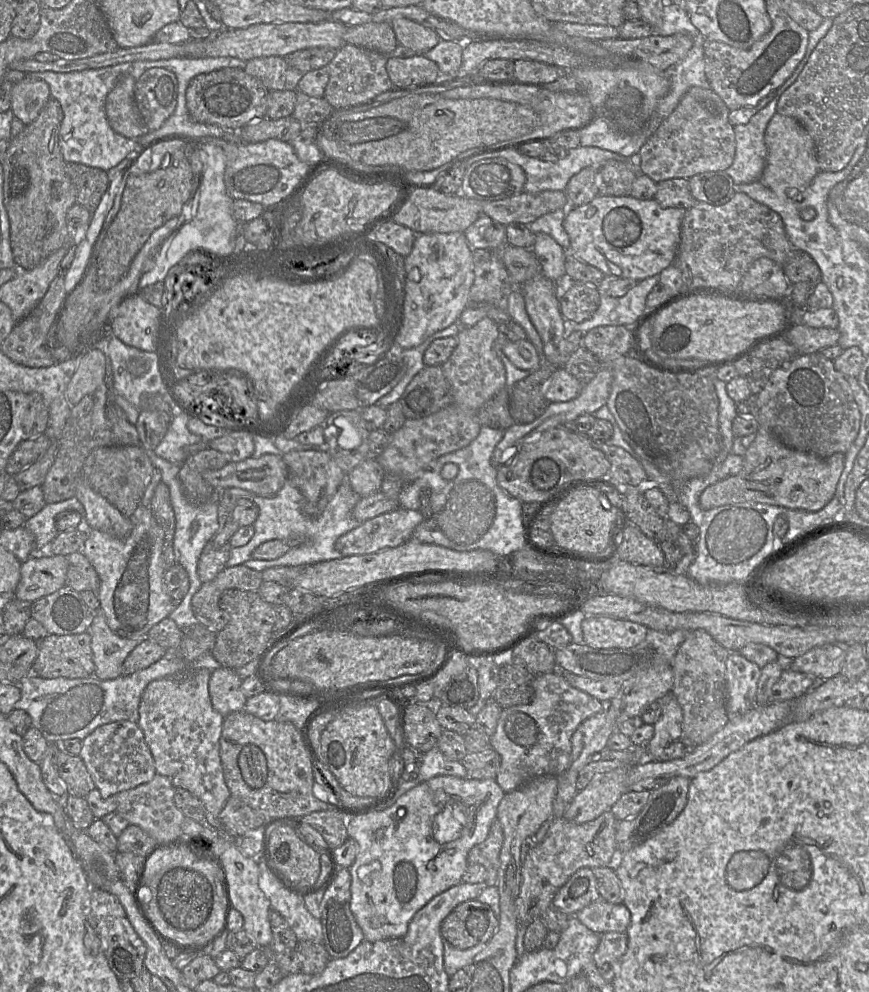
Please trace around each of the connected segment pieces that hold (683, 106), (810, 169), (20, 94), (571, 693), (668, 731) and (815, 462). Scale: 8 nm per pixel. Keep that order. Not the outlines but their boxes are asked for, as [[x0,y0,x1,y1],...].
[[628,87,736,183],[759,112,820,200],[11,76,50,126],[490,671,607,793],[647,692,683,760],[699,427,844,512]]

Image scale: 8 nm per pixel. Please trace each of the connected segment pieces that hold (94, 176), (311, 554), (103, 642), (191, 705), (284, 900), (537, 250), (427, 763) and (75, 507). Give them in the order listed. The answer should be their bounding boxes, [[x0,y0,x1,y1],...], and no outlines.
[[66,162,108,214],[221,475,362,567],[87,612,141,680],[137,668,231,831],[259,858,323,943],[531,233,565,281],[417,747,469,782],[23,498,84,553]]

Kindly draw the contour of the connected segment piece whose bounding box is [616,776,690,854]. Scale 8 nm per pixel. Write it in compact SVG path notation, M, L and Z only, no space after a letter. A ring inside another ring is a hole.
M676 776L651 790L647 803L637 815L618 822L616 826L617 851L621 854L639 846L673 823L687 804L689 785L690 779Z

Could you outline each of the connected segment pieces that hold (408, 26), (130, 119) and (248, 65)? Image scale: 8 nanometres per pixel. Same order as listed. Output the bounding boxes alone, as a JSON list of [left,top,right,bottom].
[[390,18,440,54],[105,75,148,143],[241,56,304,92]]

